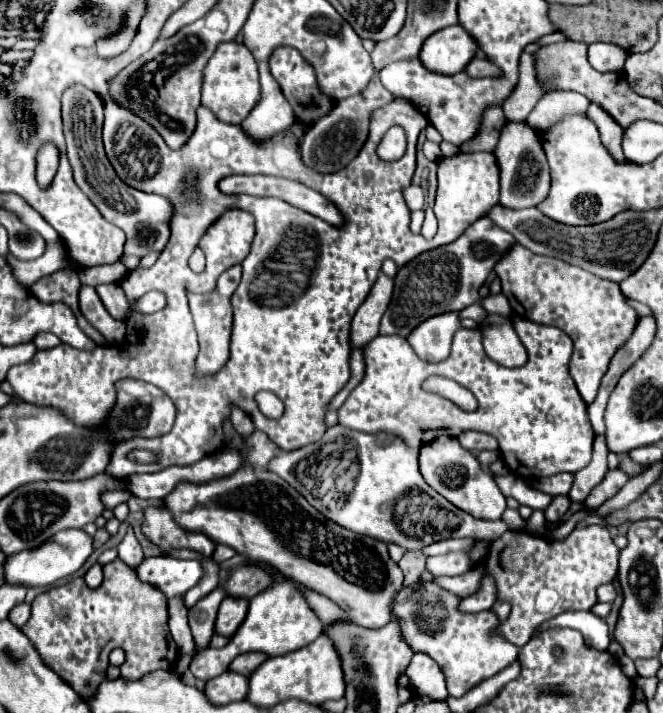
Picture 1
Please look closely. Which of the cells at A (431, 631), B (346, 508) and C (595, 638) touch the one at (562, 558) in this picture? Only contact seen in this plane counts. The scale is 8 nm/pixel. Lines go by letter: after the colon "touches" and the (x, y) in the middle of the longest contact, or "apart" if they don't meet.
A: touches (445, 591)
B: touches (499, 536)
C: touches (558, 614)

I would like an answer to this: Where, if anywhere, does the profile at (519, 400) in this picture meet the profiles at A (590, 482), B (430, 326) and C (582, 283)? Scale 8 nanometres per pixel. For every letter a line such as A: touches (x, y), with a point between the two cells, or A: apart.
A: touches (591, 456)
B: touches (428, 361)
C: touches (571, 354)

